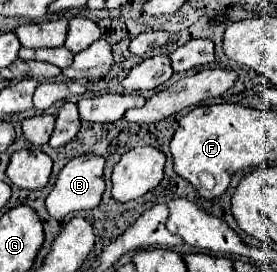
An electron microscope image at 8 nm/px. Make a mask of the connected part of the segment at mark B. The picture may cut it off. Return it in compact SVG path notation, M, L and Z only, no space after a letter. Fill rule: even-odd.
M84 153L84 155L78 155L74 159L70 159L64 169L60 171L50 195L46 197L46 209L48 213L62 221L68 213L74 213L74 211L88 211L88 209L94 209L98 207L100 199L102 199L102 193L104 193L104 157L100 155L94 155L94 153Z

